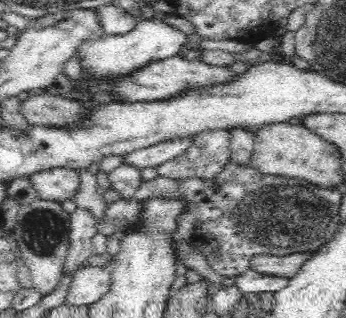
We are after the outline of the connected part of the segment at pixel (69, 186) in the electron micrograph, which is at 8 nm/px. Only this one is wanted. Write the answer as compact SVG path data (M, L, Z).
M52 168L32 174L29 182L39 199L61 203L77 192L80 173L67 168Z

